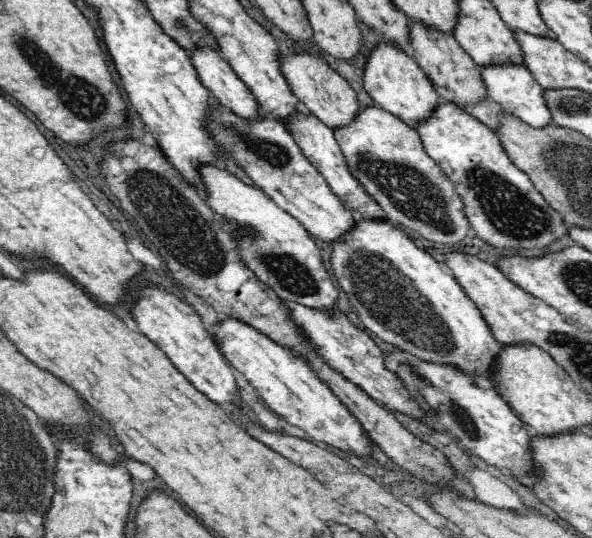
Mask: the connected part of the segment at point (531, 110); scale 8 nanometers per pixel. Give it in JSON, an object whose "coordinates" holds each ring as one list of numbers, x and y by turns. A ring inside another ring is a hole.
{"coordinates":[[498,62,497,64,478,65,480,79,484,81,487,96,494,102,500,103,506,113,513,114,534,128,542,128,550,124,552,117,544,103,544,88,528,72,524,64,515,62]]}

